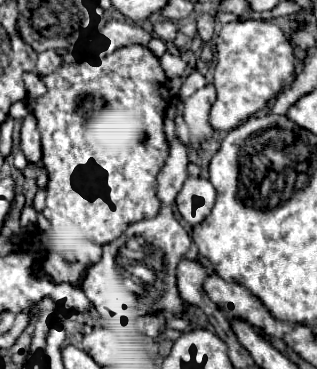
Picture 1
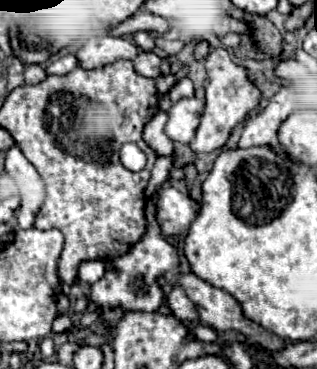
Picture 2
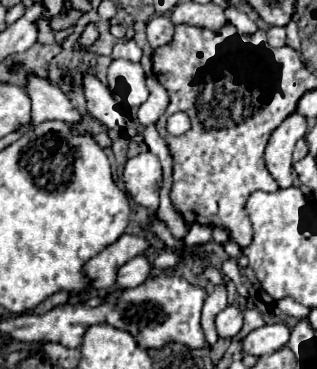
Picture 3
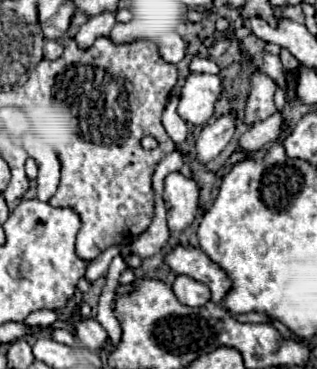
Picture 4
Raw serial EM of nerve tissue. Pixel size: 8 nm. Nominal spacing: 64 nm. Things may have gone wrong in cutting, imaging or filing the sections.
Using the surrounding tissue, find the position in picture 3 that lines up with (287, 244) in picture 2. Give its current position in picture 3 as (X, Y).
(24, 214)

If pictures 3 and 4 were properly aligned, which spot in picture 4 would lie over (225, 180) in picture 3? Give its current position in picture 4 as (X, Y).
(103, 197)

